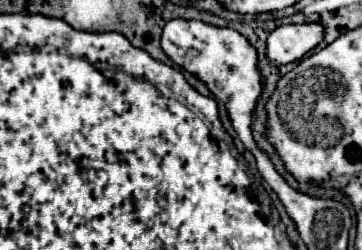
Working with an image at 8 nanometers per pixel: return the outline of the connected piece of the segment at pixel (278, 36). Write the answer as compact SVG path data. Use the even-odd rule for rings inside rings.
M319 23L305 25L281 25L267 37L267 59L273 65L287 65L301 59L323 39L323 27Z

